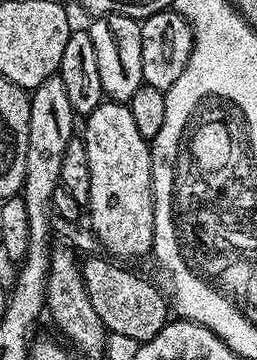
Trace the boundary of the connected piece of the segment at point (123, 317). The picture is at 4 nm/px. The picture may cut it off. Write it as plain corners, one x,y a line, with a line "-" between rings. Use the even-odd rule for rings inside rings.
100,257
85,258
82,270
86,297
90,297
90,305
94,305
98,317
102,317
106,330
110,333
122,333
126,337
134,337
134,341
140,344
150,341
150,337
158,337
158,333
162,333
162,329
170,321
170,303
166,295
164,300
163,293
150,280
127,271
124,268
126,266
119,262
108,257
96,258

